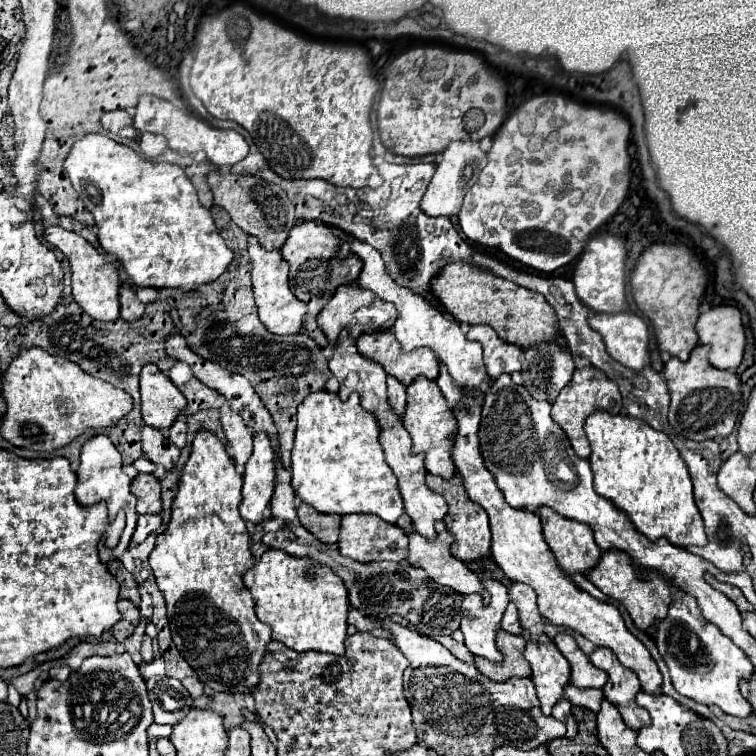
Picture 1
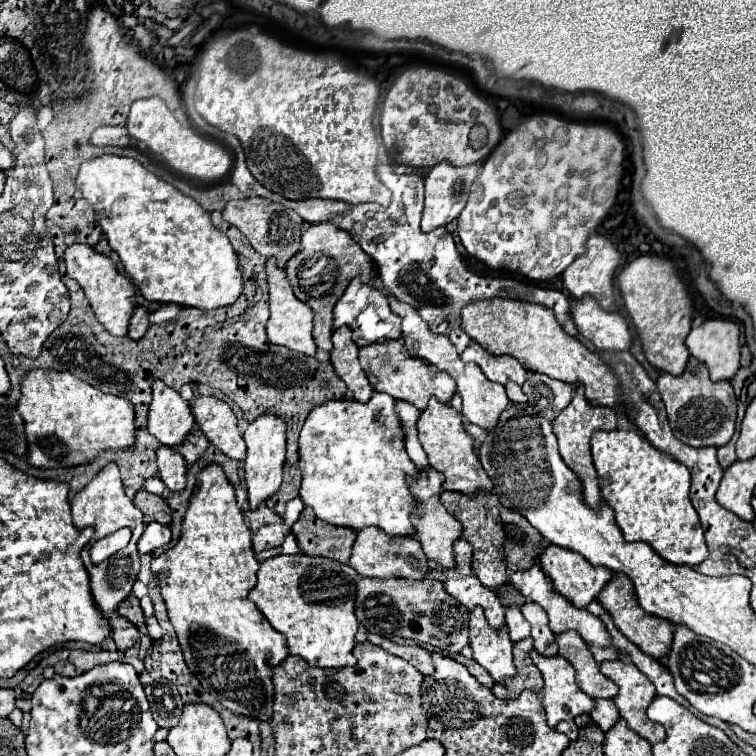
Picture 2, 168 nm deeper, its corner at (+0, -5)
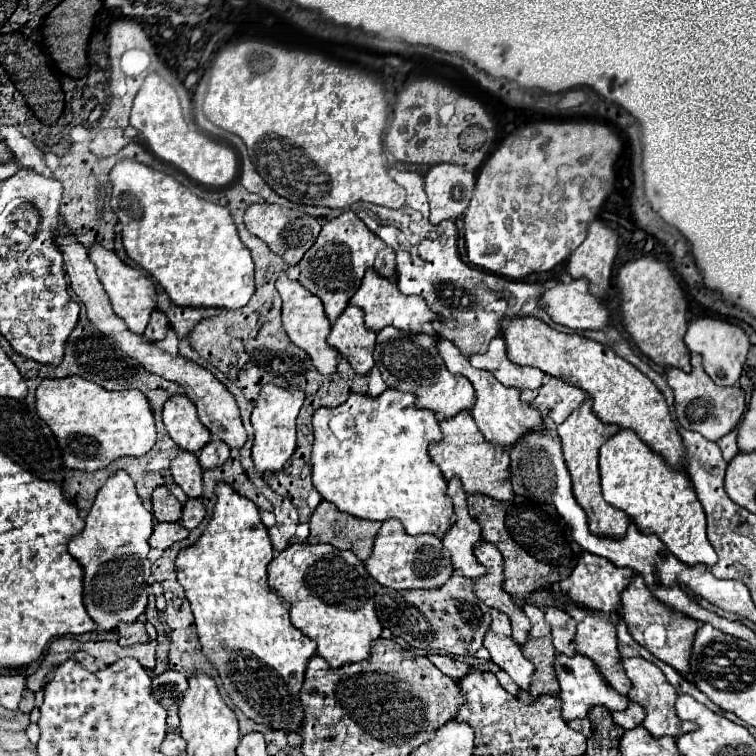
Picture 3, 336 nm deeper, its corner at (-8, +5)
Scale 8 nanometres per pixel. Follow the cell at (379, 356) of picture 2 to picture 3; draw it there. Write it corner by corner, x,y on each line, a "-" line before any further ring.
383,328
383,332
377,334
377,346
373,356
385,384
399,392
411,392
415,396
417,408
433,410
443,420
463,410
471,412
471,404
475,404
475,392
471,388
471,382
463,376
447,372
443,358
439,356
435,336
403,332
399,328

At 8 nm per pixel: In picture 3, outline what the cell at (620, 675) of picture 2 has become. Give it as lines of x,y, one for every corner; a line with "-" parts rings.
637,656
637,658
625,658
625,660
623,660
623,668
625,668
627,676
629,676
631,682
633,682
633,688
629,690
627,698
629,698
631,702
637,702
639,706
645,708
645,714
647,714
647,716
645,716
643,726
651,732
651,736
655,736
655,738
661,738
661,736
673,736
673,738
677,738
677,736
683,736
683,734
695,730
695,724
683,722
683,720
677,718
677,714
675,714
675,700
677,700
679,694
677,694
677,690
665,680
663,672
661,672
653,662
647,662
647,660
641,658
641,656

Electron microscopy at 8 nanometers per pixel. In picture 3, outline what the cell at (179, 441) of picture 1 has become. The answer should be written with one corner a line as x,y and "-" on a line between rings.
215,440
211,444
207,444
201,452
199,452
199,462
205,470
213,470
213,468
219,468
227,462
229,458
229,446

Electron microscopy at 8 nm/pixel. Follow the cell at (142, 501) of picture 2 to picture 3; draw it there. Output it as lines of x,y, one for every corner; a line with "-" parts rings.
165,486
155,488
151,504
153,504
153,516
157,518
157,522
179,522
181,520
183,506

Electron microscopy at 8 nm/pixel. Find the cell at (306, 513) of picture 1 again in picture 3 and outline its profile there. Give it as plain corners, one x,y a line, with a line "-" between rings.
327,500
315,508
309,526
309,544
331,544
341,550
353,550
363,562
371,556
373,540
381,528
379,522
359,520
355,516
339,512
339,508

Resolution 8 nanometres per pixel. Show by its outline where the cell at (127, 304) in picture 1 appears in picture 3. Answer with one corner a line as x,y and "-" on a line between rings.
155,310
155,312
151,314
151,322
149,322
147,330
145,330
145,338
147,338
149,342
163,340
165,334
167,334
167,330
169,330
169,320
167,320
167,316
165,316
163,312

